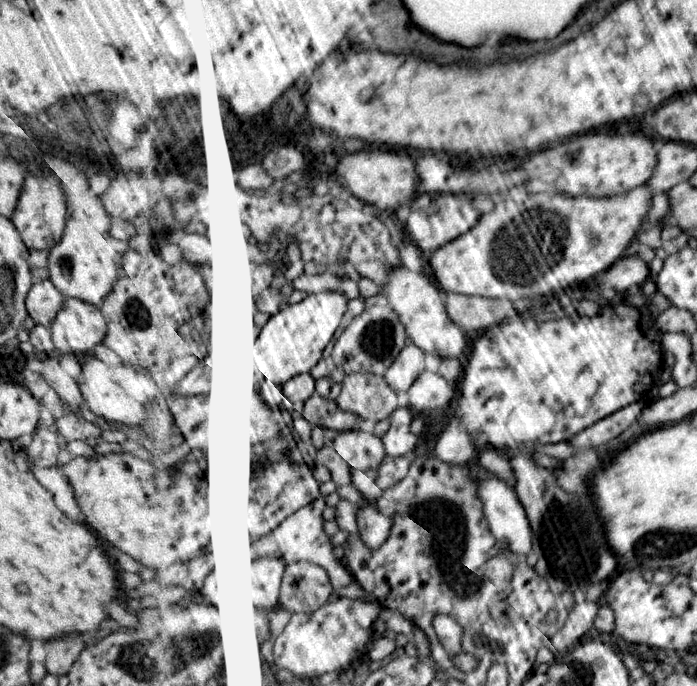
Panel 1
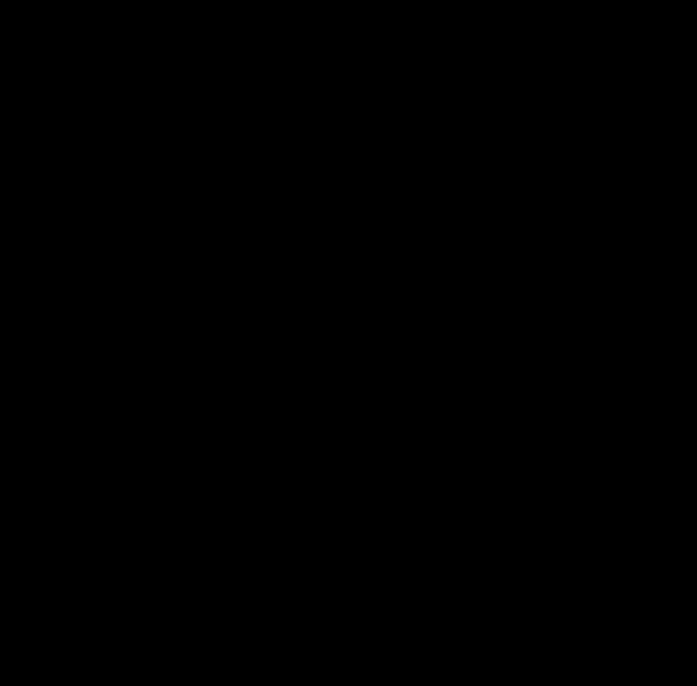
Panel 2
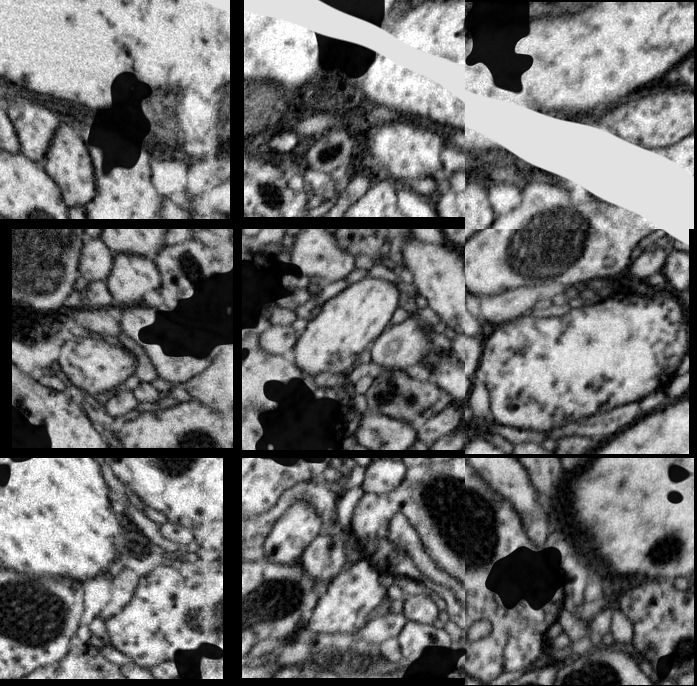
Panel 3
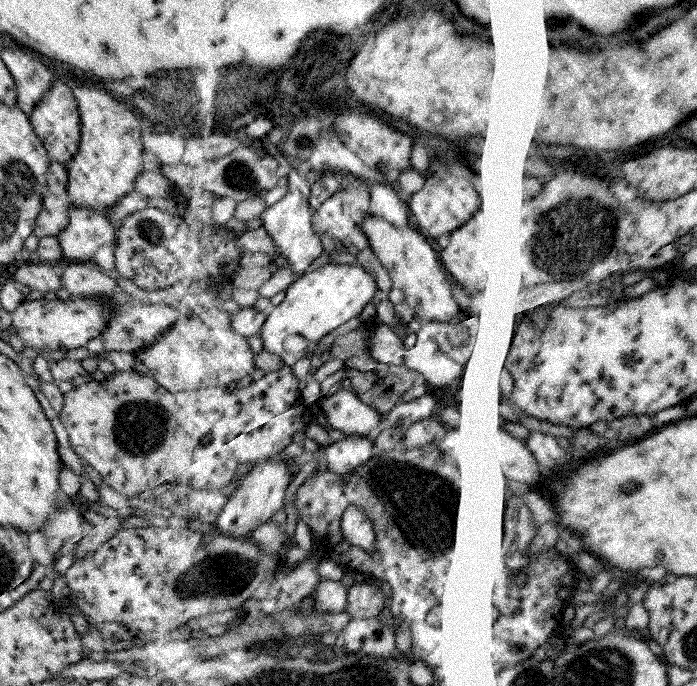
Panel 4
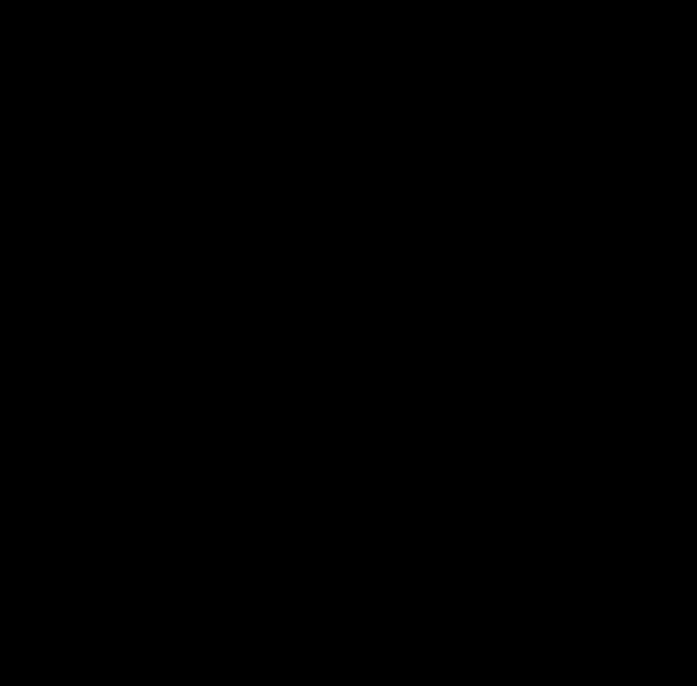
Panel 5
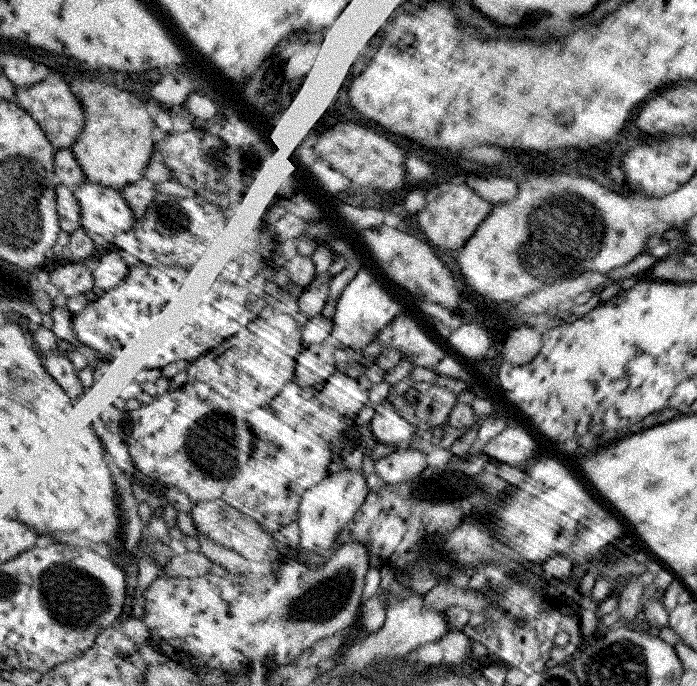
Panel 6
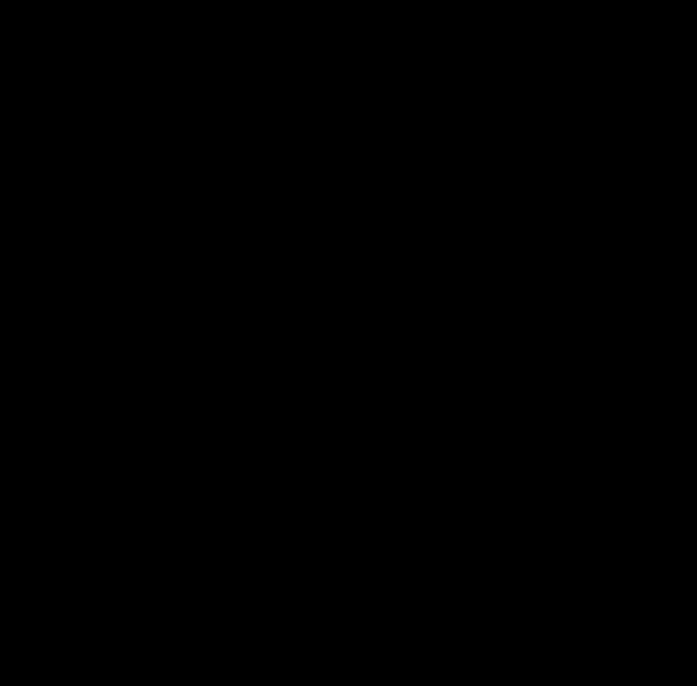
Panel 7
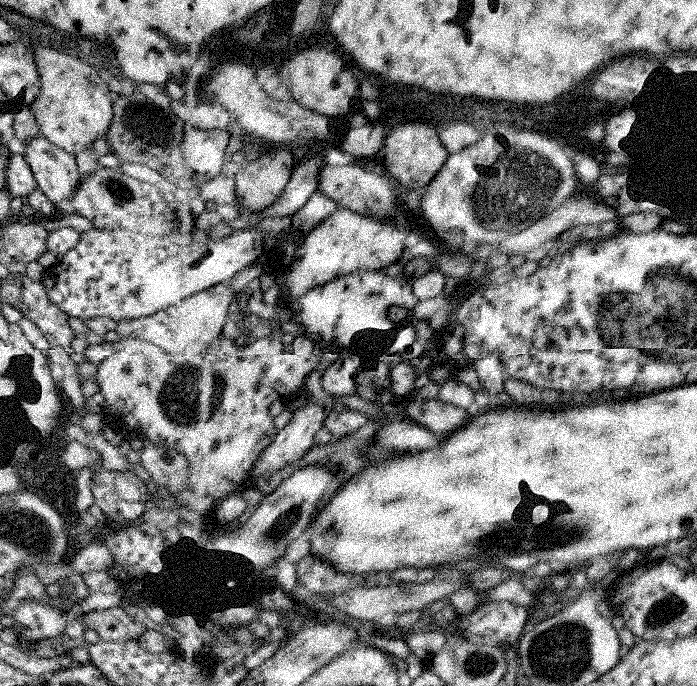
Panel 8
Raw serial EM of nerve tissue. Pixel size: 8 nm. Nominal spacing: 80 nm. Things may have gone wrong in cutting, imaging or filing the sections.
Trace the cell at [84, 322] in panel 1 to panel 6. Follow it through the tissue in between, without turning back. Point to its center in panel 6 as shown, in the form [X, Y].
[104, 214]

